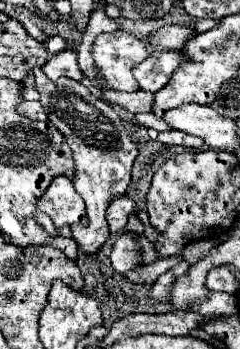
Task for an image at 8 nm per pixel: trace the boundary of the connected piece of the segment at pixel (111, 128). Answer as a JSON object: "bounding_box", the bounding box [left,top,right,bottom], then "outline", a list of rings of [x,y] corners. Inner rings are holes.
{"bounding_box":[34,68,138,254],"outline":[[[40,68],[34,70],[34,78],[36,78],[36,90],[40,92],[40,102],[48,112],[50,122],[64,134],[66,142],[72,148],[76,164],[74,188],[86,202],[88,226],[72,224],[70,227],[74,232],[74,240],[86,254],[96,254],[98,248],[110,236],[108,222],[104,216],[106,208],[112,198],[126,192],[130,184],[132,164],[138,156],[138,148],[130,140],[128,130],[120,120],[120,116],[114,112],[114,108],[108,102],[104,102],[100,94],[70,78],[60,78],[52,82],[42,74]]]}

